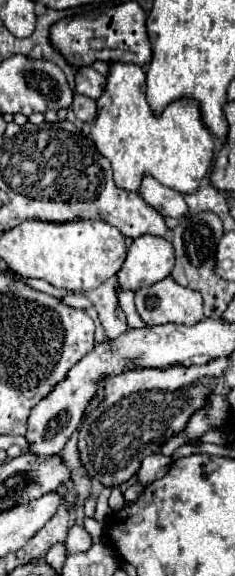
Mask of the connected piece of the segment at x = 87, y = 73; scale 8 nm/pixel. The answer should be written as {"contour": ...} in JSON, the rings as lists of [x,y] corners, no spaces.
{"contour":[[[81,66],[77,70],[77,74],[75,74],[75,92],[77,94],[97,100],[99,94],[103,94],[103,86],[105,86],[105,76],[101,76],[91,66]]]}

